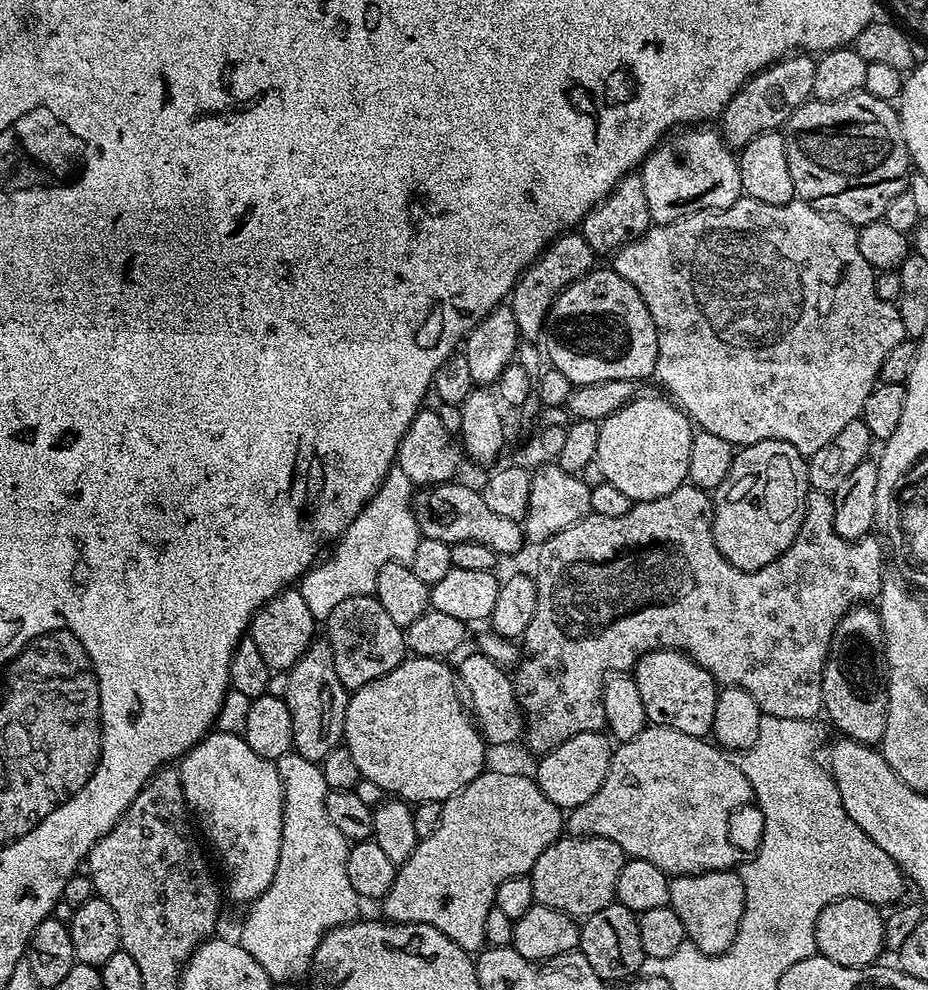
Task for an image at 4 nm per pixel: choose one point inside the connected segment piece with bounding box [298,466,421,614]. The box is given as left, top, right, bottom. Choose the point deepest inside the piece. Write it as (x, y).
(385, 531)

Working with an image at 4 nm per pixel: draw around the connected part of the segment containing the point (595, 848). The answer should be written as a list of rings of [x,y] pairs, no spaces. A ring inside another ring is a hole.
[[[570,836],[556,840],[538,854],[531,870],[534,898],[537,904],[544,904],[573,918],[598,914],[616,898],[618,874],[626,857],[618,842],[597,836]]]

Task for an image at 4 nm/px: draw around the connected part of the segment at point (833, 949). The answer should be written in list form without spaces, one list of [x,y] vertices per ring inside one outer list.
[[[847,896],[828,903],[815,924],[815,944],[819,955],[842,966],[858,968],[877,963],[881,959],[880,952],[885,951],[881,909],[857,896]]]

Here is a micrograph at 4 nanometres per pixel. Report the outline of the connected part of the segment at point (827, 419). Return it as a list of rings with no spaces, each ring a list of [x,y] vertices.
[[[742,198],[738,202],[734,202],[734,206],[726,206],[722,210],[695,212],[689,216],[678,218],[669,224],[657,224],[649,227],[648,231],[643,232],[638,239],[631,240],[628,244],[623,244],[622,247],[614,253],[611,257],[612,261],[610,261],[612,271],[617,272],[622,278],[626,278],[626,282],[630,282],[634,286],[634,290],[638,290],[638,294],[642,294],[642,302],[646,302],[646,310],[650,310],[650,318],[656,327],[656,333],[658,334],[658,358],[656,359],[655,379],[660,379],[661,386],[665,388],[661,389],[663,389],[675,403],[680,405],[680,409],[688,415],[688,419],[692,421],[693,425],[695,425],[699,431],[718,434],[718,438],[726,438],[726,442],[730,442],[734,446],[757,444],[763,440],[790,442],[790,446],[797,448],[797,450],[807,458],[813,456],[818,450],[822,450],[822,446],[830,443],[834,438],[834,434],[840,433],[842,426],[846,426],[846,422],[850,422],[860,416],[860,411],[866,402],[866,398],[870,398],[870,390],[876,387],[879,381],[882,361],[886,358],[886,354],[890,354],[890,350],[894,350],[894,346],[898,346],[898,342],[902,342],[906,337],[899,307],[890,302],[882,302],[882,298],[878,298],[878,294],[874,290],[876,272],[870,266],[870,262],[866,262],[866,258],[862,258],[862,250],[858,250],[856,233],[857,229],[849,224],[847,220],[841,220],[839,216],[820,212],[817,208],[811,208],[810,205],[805,204],[803,200],[793,198],[788,204],[770,206],[770,202],[758,202],[757,200]]]

